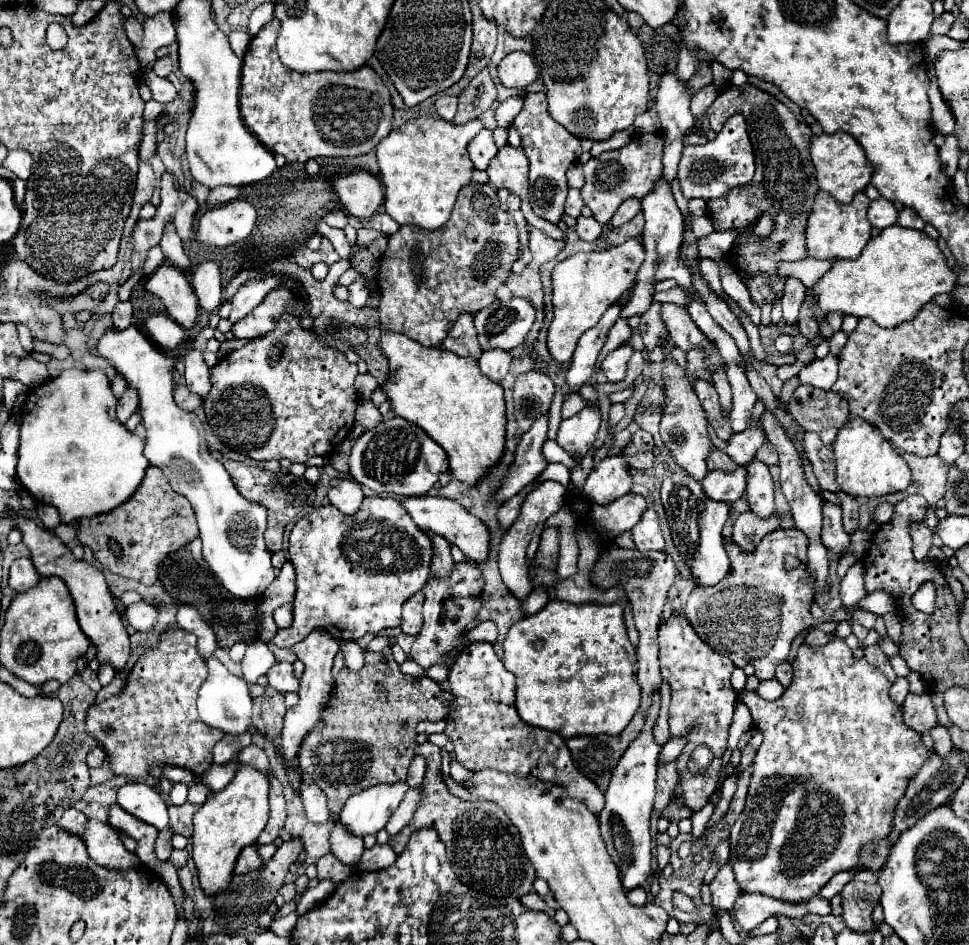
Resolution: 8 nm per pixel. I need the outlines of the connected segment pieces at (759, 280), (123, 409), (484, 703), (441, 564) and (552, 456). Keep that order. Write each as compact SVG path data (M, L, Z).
M750 83L742 87L728 85L724 91L718 93L714 103L708 107L710 129L718 133L726 119L736 113L742 113L746 117L748 133L756 153L756 175L748 185L740 187L738 191L730 191L726 199L722 197L716 201L708 201L708 215L718 231L732 227L744 231L758 219L762 211L774 217L776 231L768 241L756 243L752 237L742 237L726 255L726 261L748 285L754 303L762 305L764 301L770 303L774 301L774 297L782 297L784 279L776 275L776 265L780 261L798 261L808 257L804 247L804 227L812 209L814 195L818 191L814 165L810 163L808 151L812 131L808 125L800 123L784 103Z
M126 389L126 393L118 401L118 421L124 425L130 419L130 415L136 411L136 407L138 407L136 391L134 389Z
M476 641L462 649L448 675L450 693L454 695L454 711L446 717L444 733L452 739L456 759L470 771L496 769L504 773L518 773L560 785L568 797L580 799L592 813L604 807L604 795L596 783L584 777L568 753L566 741L548 729L526 725L514 705L514 675L498 659L494 645Z
M428 533L434 543L434 559L432 559L432 575L434 577L448 577L452 573L452 555L450 555L450 543L444 537L438 537L434 533Z
M546 441L546 443L542 445L542 453L544 453L544 459L546 459L548 463L562 463L562 465L566 465L568 469L572 469L572 467L576 465L576 461L574 461L564 449L560 449L560 445L558 445L556 441Z

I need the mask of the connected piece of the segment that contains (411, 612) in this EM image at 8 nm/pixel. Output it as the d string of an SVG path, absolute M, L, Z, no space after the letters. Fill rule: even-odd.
M424 593L412 595L402 609L402 633L406 635L418 635L422 629L422 603L424 603Z

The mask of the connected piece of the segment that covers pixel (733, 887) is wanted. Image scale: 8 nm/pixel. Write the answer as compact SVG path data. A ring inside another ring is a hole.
M728 861L720 867L714 881L710 883L710 891L712 891L712 907L716 913L720 909L728 911L734 907L734 901L740 895L740 887L736 885L736 879L732 873L732 861Z

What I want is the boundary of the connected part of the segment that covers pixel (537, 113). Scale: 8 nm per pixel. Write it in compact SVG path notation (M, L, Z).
M544 93L526 95L524 107L514 119L514 127L522 137L522 149L530 161L530 205L538 217L558 223L564 213L564 201L568 191L564 173L568 165L578 161L582 153L580 141L550 117Z

